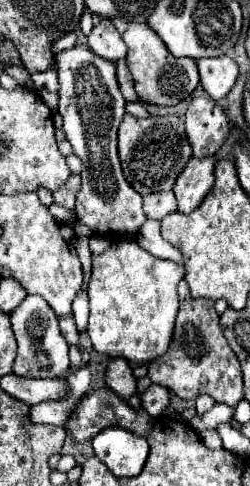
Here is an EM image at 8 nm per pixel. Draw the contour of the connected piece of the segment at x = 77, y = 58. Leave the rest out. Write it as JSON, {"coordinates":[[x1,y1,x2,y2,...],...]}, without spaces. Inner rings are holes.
{"coordinates":[[82,45,60,51,56,55,58,69,58,113,64,119,64,133,70,141,74,153,82,159,82,187,76,197,78,221,94,229,96,235,106,235,110,239,132,239,144,225,142,195,136,193,122,175,118,159,118,125,126,113,126,101,120,95,116,83,116,65,94,55]]}

